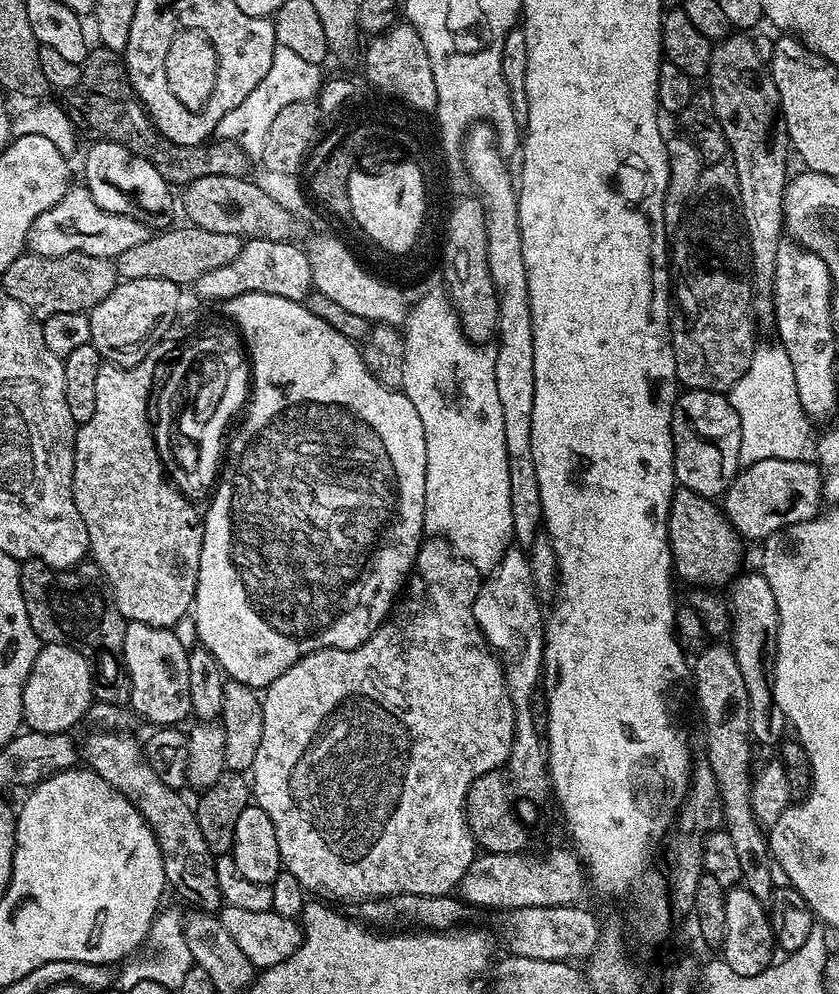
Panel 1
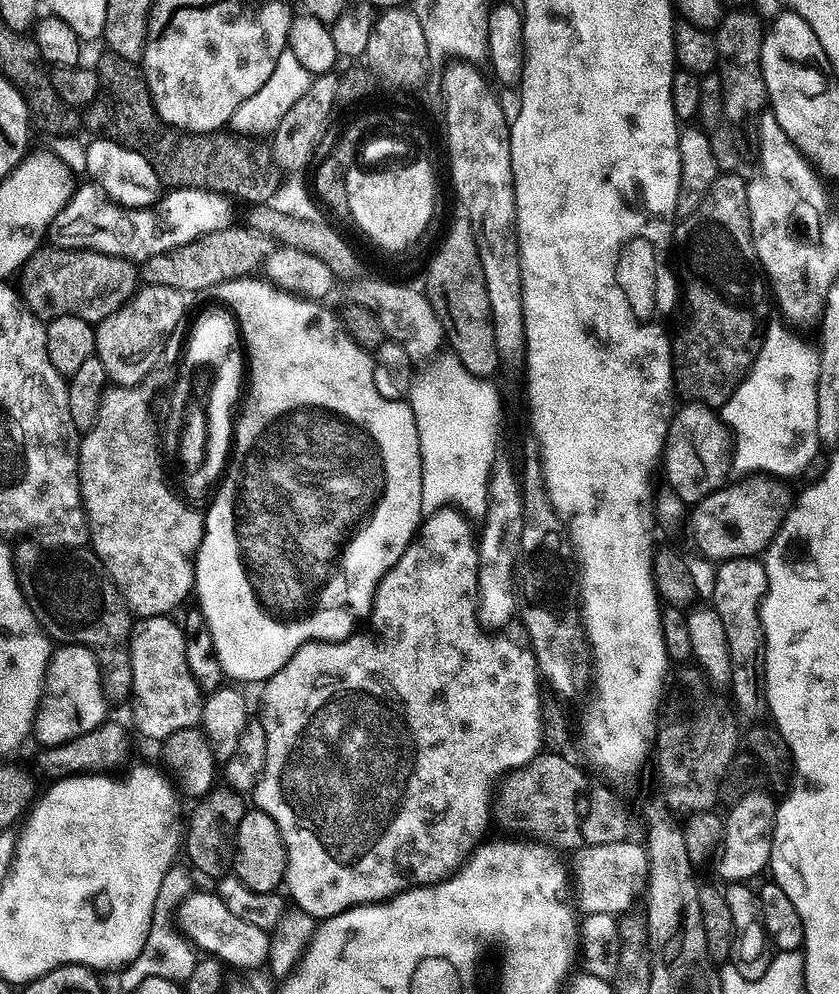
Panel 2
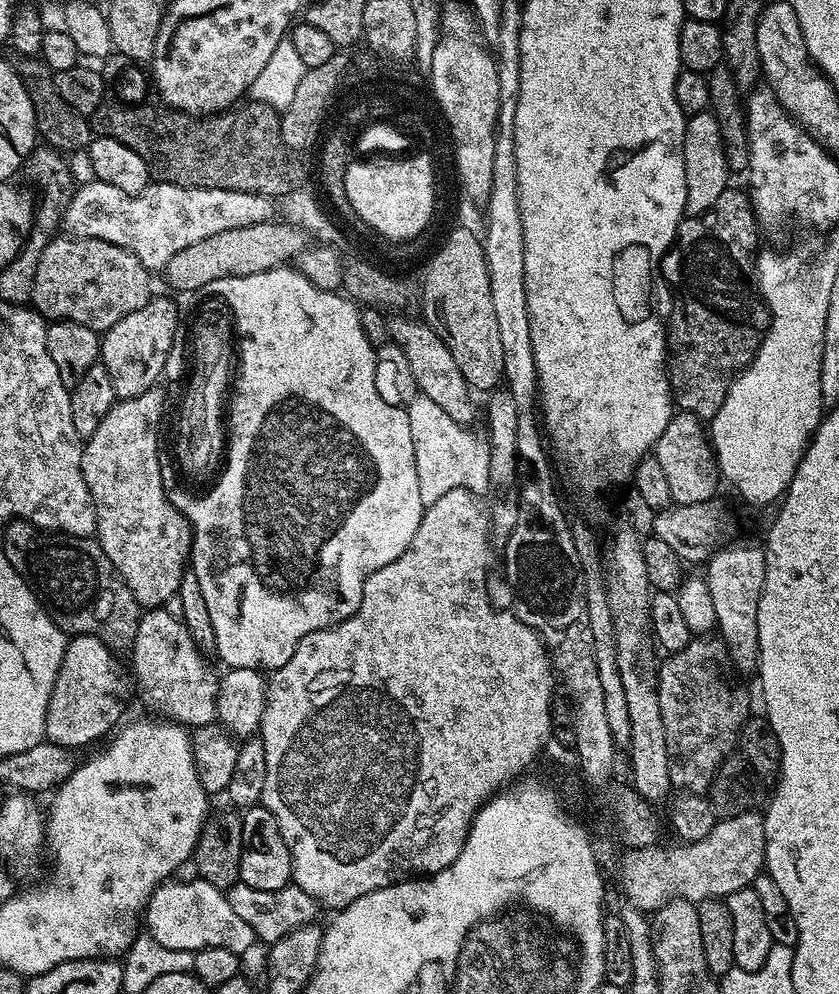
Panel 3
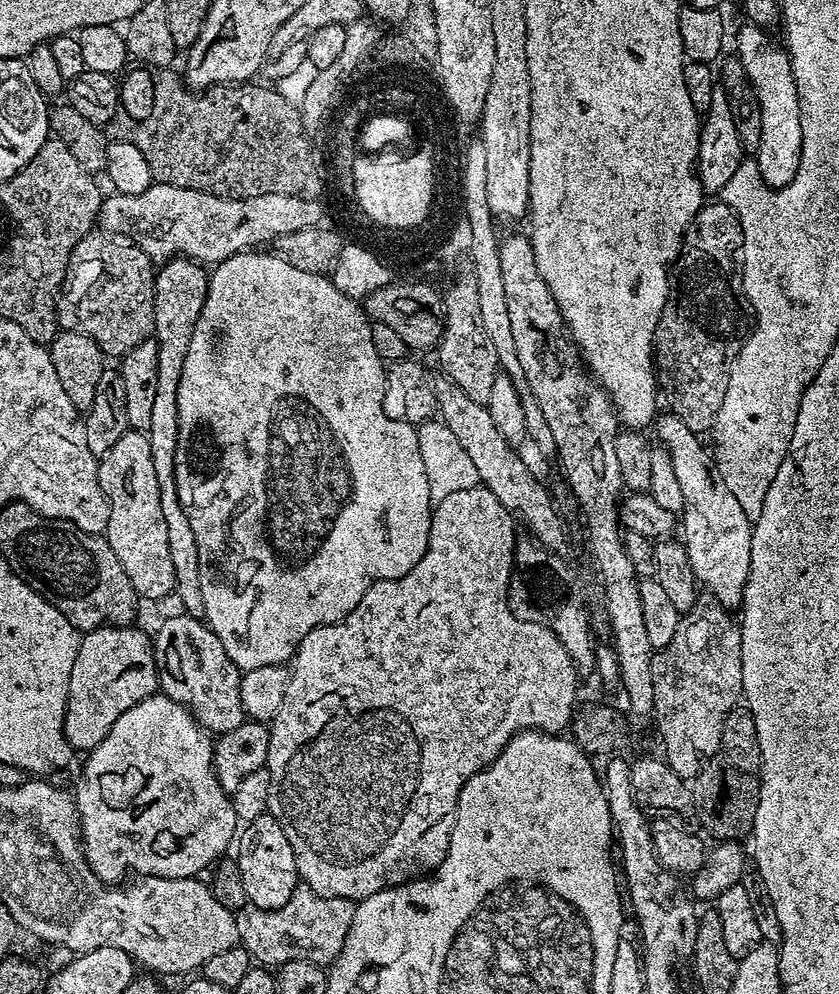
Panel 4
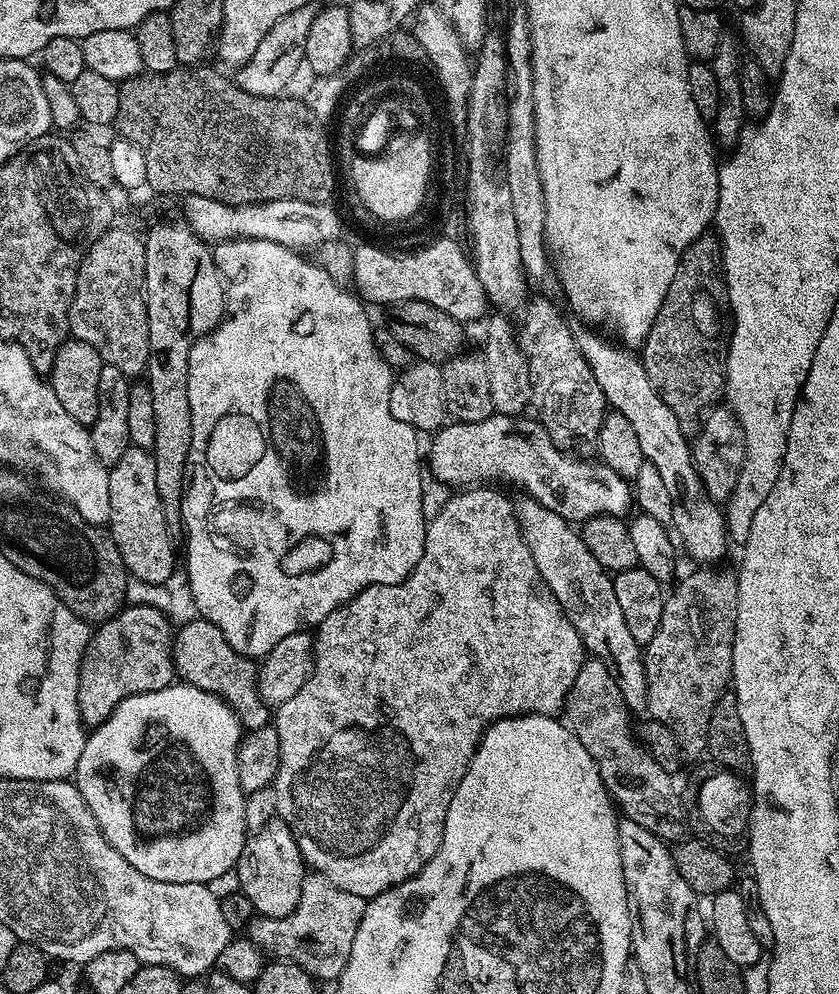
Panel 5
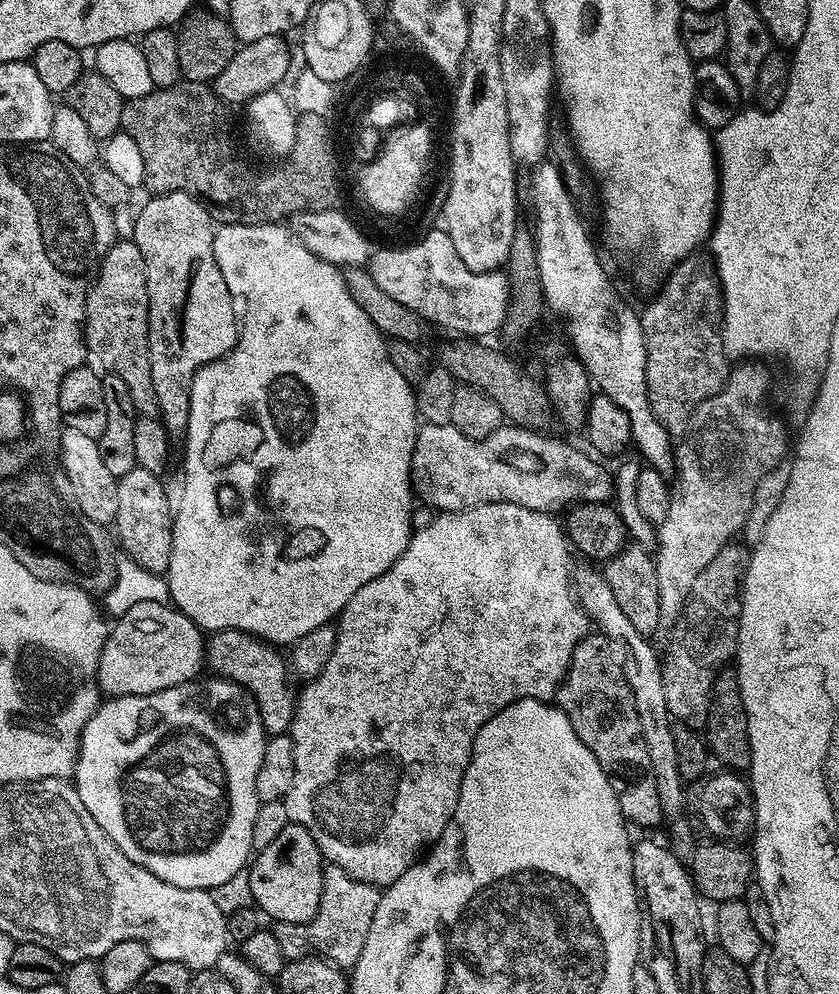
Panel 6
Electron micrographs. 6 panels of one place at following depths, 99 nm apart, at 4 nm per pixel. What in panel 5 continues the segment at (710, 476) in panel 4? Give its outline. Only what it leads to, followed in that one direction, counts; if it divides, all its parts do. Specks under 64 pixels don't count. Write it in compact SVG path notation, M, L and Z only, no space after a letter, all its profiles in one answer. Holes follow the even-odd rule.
M577 331L575 338L586 366L590 366L590 374L594 374L594 382L598 382L602 390L607 407L613 412L621 412L629 420L645 461L662 474L662 482L675 502L672 505L672 524L682 548L684 543L685 550L697 560L697 565L719 565L723 561L720 559L730 549L726 516L721 505L709 497L700 483L700 475L692 461L689 437L684 437L685 425L676 417L674 410L662 402L646 374L643 359L632 353L635 351L616 342L611 344L596 332Z

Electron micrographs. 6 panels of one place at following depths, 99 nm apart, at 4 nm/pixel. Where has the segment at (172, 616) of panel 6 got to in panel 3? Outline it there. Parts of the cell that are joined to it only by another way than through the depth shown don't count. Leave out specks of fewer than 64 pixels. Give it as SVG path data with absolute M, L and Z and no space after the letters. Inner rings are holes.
M74 636L68 640L68 648L64 651L62 666L58 670L58 678L54 682L46 710L44 735L47 743L77 750L95 740L103 741L121 723L120 715L128 704L130 680L129 677L127 680L120 676L115 659L117 657L112 649L107 648L98 638Z

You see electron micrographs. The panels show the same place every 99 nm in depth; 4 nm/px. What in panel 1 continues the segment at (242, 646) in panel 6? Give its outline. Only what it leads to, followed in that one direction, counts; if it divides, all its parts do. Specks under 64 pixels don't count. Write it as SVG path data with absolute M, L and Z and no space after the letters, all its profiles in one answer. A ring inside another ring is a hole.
M130 620L124 625L124 669L128 672L130 690L132 691L130 708L139 719L141 716L142 719L149 720L152 726L180 726L183 725L184 719L189 719L192 716L189 649L184 648L183 642L175 636L176 634L171 628L150 626L146 622Z

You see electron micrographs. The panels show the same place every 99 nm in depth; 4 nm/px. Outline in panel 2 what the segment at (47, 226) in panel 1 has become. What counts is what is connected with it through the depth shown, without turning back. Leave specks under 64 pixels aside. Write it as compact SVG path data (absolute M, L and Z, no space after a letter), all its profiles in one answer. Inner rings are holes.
M87 183L77 187L70 202L62 206L58 218L48 227L48 236L57 248L82 248L143 262L154 254L169 252L171 248L234 224L231 201L222 192L207 188L173 188L165 191L150 208L123 208L95 183Z

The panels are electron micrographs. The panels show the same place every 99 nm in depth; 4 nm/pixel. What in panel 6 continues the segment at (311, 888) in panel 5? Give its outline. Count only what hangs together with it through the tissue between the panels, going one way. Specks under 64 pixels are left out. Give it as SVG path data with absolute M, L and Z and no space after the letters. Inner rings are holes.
M325 863L318 914L314 914L309 924L283 925L283 935L297 940L301 950L304 951L301 953L315 954L335 964L341 970L351 969L362 954L362 946L366 943L366 933L370 930L370 922L374 922L374 910L378 910L380 893L381 889L376 885L358 882L348 876L346 870L342 870L337 864Z

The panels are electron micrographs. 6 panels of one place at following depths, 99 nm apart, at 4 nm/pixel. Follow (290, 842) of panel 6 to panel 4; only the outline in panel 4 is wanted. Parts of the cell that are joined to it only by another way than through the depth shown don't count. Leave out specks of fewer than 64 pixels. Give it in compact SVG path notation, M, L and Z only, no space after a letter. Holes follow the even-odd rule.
M265 814L247 821L238 836L240 853L234 856L234 863L242 878L247 903L258 906L262 910L278 910L278 906L286 906L290 902L290 894L301 883L298 866L294 862L294 850L290 846L290 838L286 838L286 830L270 814Z

